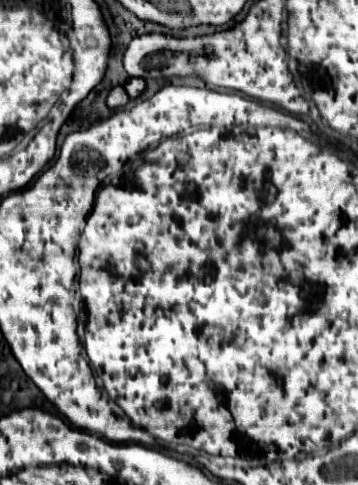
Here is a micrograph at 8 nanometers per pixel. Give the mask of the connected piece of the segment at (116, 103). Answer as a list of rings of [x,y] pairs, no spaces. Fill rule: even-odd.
[[[114,87],[108,97],[106,97],[106,103],[110,109],[118,109],[118,107],[124,107],[126,103],[130,101],[130,97],[126,95],[126,91],[122,87]]]

